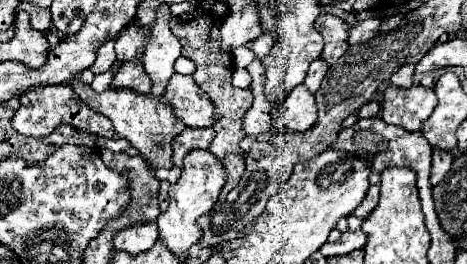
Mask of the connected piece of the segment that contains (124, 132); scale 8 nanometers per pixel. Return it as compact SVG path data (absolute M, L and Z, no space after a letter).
M73 79L69 83L73 91L79 95L79 99L89 105L93 111L109 117L115 125L115 133L123 139L127 139L139 153L141 157L151 165L151 167L173 167L171 159L171 139L175 139L187 125L179 121L175 111L171 111L171 105L163 103L159 97L151 95L139 95L137 91L131 89L107 89L103 93L95 93L91 85L85 85L79 79Z

